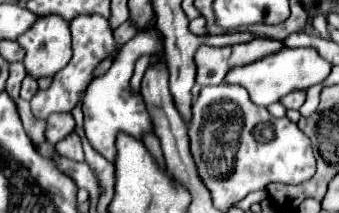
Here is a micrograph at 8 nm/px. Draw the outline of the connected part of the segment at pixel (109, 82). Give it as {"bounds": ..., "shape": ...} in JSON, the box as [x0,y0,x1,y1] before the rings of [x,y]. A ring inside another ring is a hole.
{"bounds":[82,29,162,161],"shape":[[[158,29],[148,31],[148,33],[136,33],[126,45],[120,47],[112,67],[98,77],[96,81],[92,81],[86,89],[86,97],[82,103],[82,111],[84,111],[84,129],[86,129],[86,137],[92,143],[92,147],[102,153],[108,161],[114,161],[116,157],[116,133],[124,131],[136,139],[142,139],[144,131],[152,131],[152,123],[148,117],[148,111],[144,107],[144,101],[140,95],[130,91],[130,77],[134,73],[134,63],[138,57],[142,55],[152,55],[158,53],[162,49],[162,35]]]}

